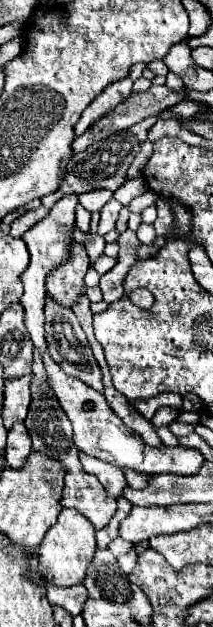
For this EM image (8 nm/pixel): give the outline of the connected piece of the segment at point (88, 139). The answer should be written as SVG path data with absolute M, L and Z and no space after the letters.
M152 86L146 92L132 92L130 98L126 98L126 102L120 102L110 114L94 122L94 126L90 126L82 136L76 136L72 150L82 152L92 142L108 138L118 130L126 130L148 116L160 114L162 110L172 108L184 98L186 98L184 90L170 90L168 86Z

